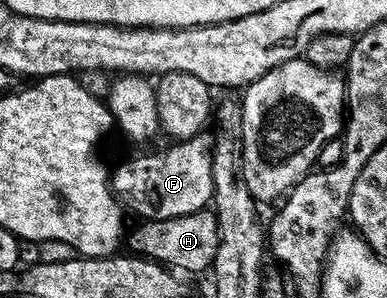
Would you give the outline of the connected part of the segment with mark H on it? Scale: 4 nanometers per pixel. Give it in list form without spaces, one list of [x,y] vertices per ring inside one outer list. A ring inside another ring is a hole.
[[[202,210],[192,212],[179,218],[163,218],[162,220],[145,220],[142,228],[133,236],[134,253],[148,258],[162,266],[168,266],[170,269],[178,270],[182,268],[185,272],[201,272],[212,269],[213,259],[217,253],[217,247],[221,241],[221,235],[217,229],[217,213],[213,210]]]

